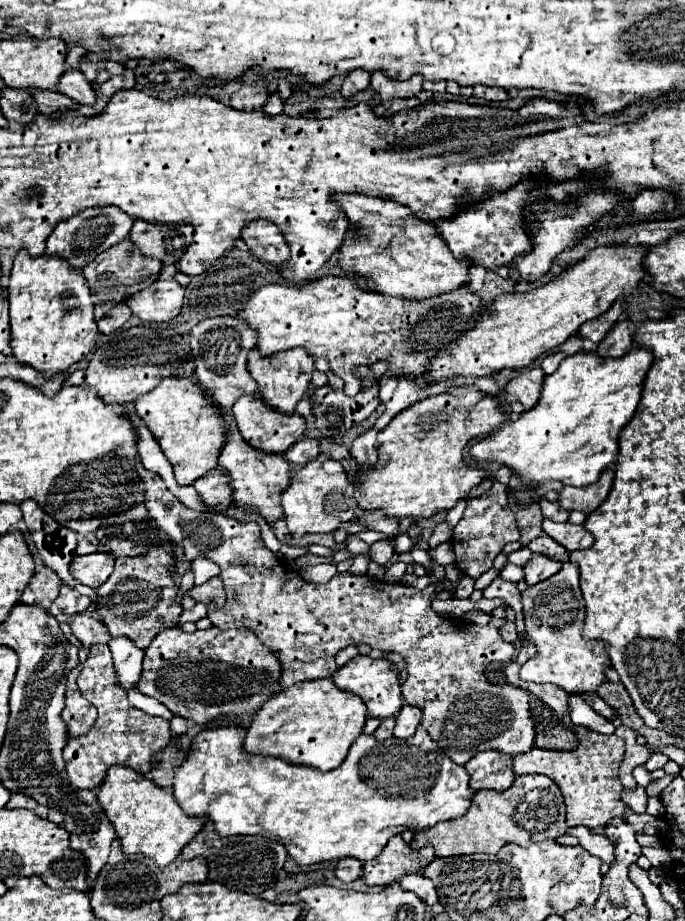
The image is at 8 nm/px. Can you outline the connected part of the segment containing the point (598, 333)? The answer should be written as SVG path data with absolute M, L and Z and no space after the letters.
M616 300L606 314L602 314L602 316L598 316L598 318L588 320L586 324L582 324L580 334L582 334L584 338L590 338L592 342L600 342L600 340L606 336L606 332L614 326L614 322L618 320L620 314L622 314L622 302Z

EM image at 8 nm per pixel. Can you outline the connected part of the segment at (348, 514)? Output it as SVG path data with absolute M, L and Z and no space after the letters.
M312 460L302 470L298 470L288 488L282 492L282 508L286 514L288 530L292 536L300 538L308 532L334 532L340 522L352 520L356 511L354 486L346 478L346 472L336 460Z

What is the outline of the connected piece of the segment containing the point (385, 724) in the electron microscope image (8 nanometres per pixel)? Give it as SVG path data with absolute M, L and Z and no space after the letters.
M386 718L386 720L382 720L382 724L376 728L376 732L374 732L374 738L376 740L386 740L386 738L390 738L392 736L392 728L394 728L394 718Z

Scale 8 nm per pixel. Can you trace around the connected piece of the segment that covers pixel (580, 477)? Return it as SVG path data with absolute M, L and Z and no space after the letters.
M632 348L616 360L606 360L598 354L564 358L554 374L544 376L536 406L474 444L470 448L472 460L508 466L520 478L538 484L548 480L578 488L594 484L618 458L618 434L638 408L650 364L652 354L644 348Z

